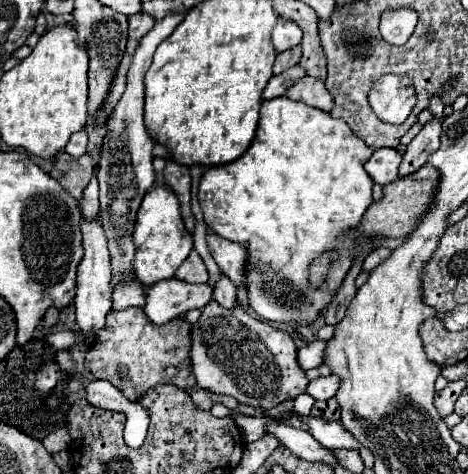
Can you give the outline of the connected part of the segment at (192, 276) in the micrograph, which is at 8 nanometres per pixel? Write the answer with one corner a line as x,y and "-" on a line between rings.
195,249
181,263
175,277
181,279
181,281
187,281
187,283
207,283
209,281
209,273
205,269
205,263
203,263
203,259
199,257
199,253

